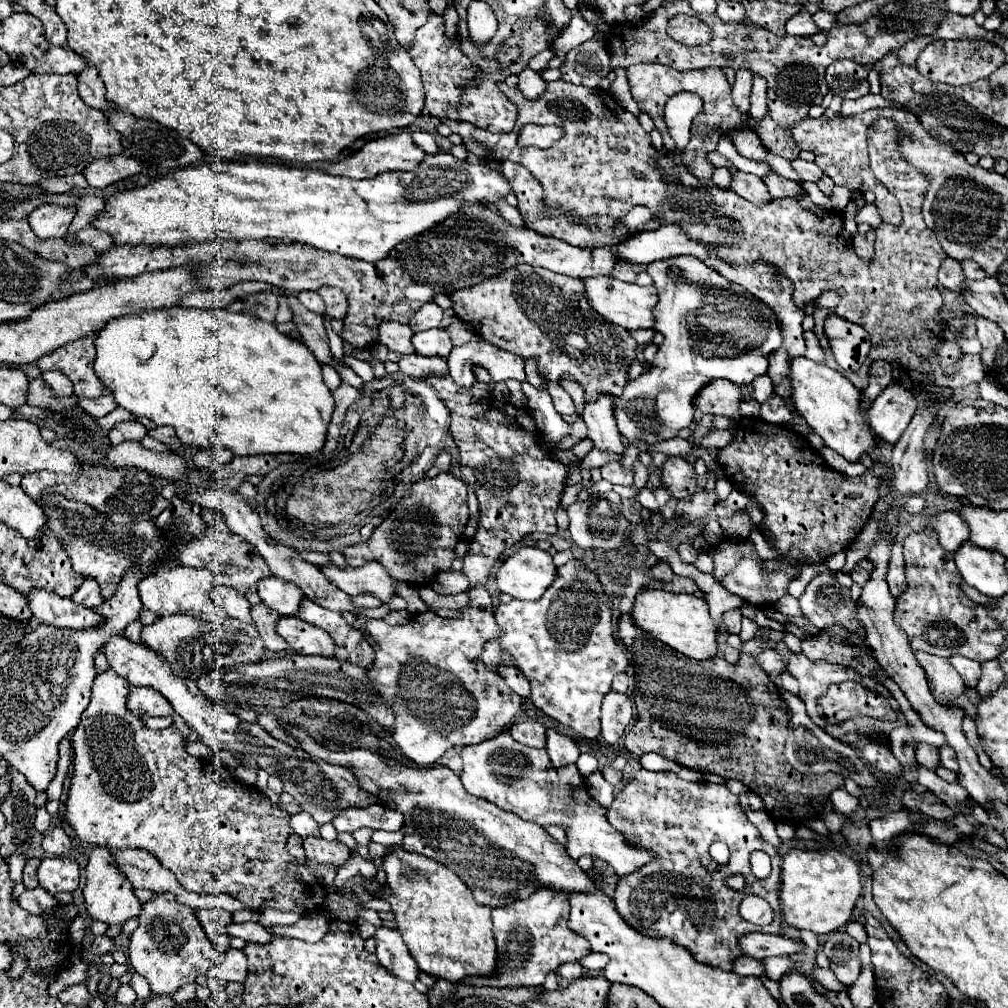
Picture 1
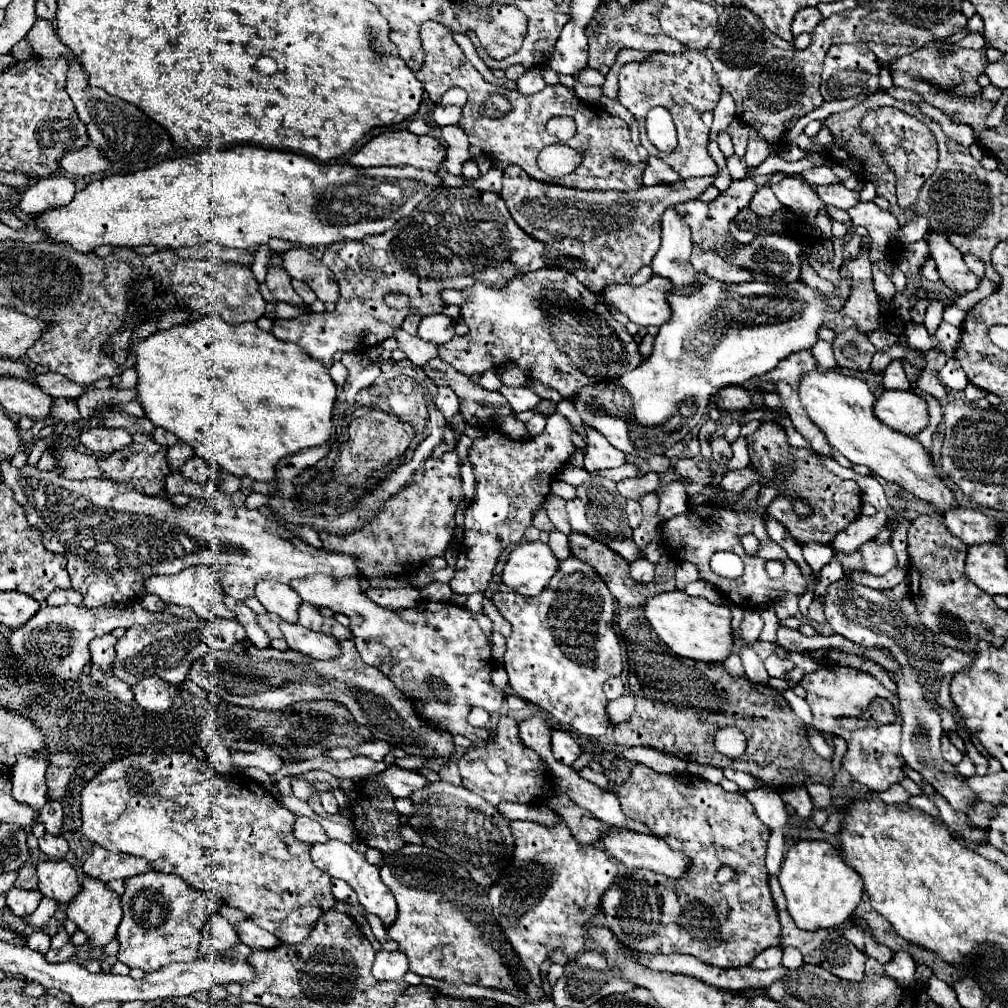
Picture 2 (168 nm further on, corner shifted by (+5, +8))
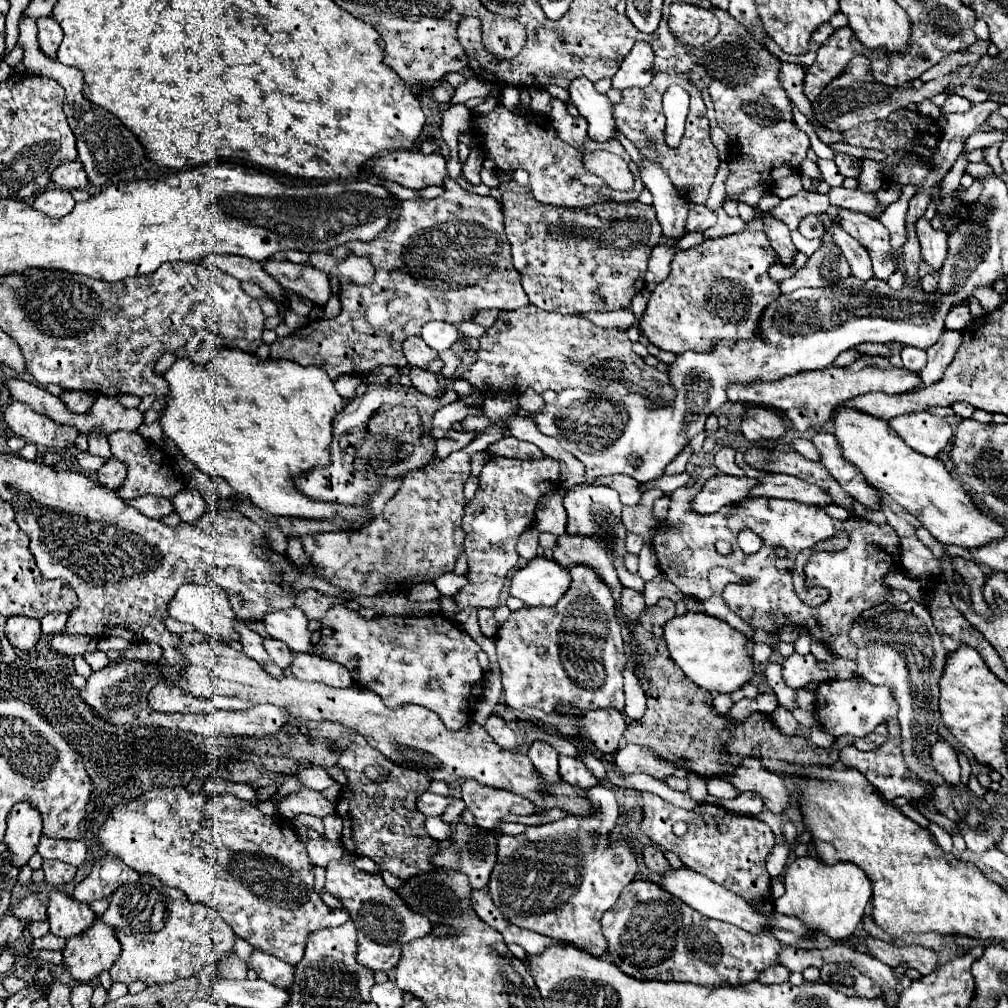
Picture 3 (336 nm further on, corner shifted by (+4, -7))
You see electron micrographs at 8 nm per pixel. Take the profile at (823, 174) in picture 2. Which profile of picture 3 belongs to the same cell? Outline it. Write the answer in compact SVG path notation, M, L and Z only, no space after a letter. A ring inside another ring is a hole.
M831 188L829 200L833 206L847 208L853 212L861 212L873 218L879 218L883 214L883 208L879 206L879 200L875 194L867 194L861 190L847 190L847 188Z

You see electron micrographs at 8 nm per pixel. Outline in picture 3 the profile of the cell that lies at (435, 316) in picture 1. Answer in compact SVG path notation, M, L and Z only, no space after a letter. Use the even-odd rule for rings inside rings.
M411 336L409 340L405 340L403 344L403 354L409 360L411 366L427 370L427 364L433 360L439 360L439 356L435 354L433 348L429 348L419 336Z

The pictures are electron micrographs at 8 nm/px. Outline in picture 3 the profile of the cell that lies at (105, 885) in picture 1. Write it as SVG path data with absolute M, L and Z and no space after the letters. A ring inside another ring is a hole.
M97 920L93 932L67 940L67 946L63 948L63 964L77 982L87 984L103 970L109 970L119 958L119 952L121 944L117 944L117 938L109 932L109 926Z

